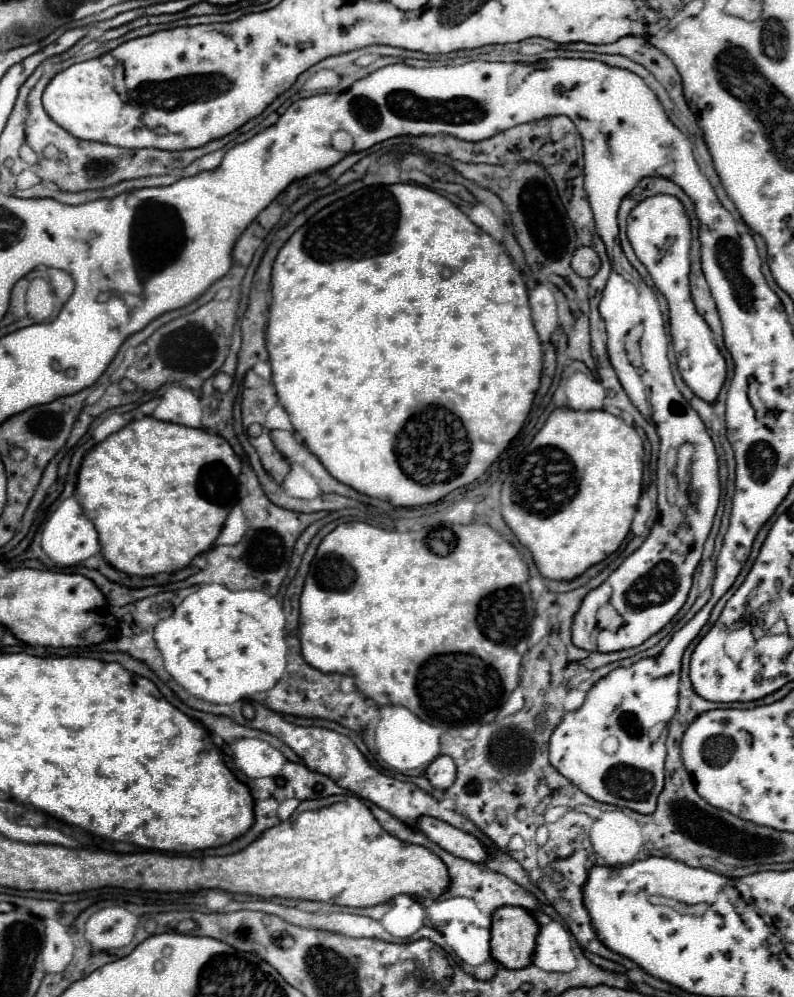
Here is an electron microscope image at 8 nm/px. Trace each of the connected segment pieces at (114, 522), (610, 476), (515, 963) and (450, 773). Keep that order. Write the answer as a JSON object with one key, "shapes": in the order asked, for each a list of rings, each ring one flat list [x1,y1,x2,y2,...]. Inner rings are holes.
{"shapes":[[[144,417,108,435,84,457,76,497,82,503,84,515,94,523,102,555,112,567,140,577,174,573,214,545,230,509,238,501,240,469,242,463,224,437,204,429]],[[560,407,550,413,544,427,528,445,522,467,506,477,500,497,506,525,514,531,518,541,532,551,542,577,558,581,574,579,622,545,642,491,642,457,644,447,636,429,608,411,574,411]],[[524,907,496,909,490,931,490,953,500,965,506,969,522,969,530,965,538,923]],[[440,755,438,759,434,759,434,763,428,765,426,777,436,789,446,791,456,779,456,765,448,755]]]}

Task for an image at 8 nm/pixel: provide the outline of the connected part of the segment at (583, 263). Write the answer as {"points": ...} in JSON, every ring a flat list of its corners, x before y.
{"points":[[578,247,572,255,572,269,584,277,584,279,590,279,596,275,600,267,600,259,596,255,596,251,592,247]]}

